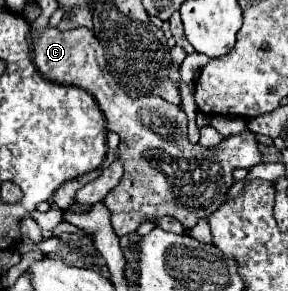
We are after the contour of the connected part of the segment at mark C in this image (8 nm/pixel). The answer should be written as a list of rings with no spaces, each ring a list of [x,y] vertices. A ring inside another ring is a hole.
[[[45,26],[43,30],[31,28],[31,38],[33,38],[33,52],[35,52],[35,66],[37,70],[51,82],[57,84],[69,84],[69,86],[79,86],[87,90],[99,110],[105,116],[107,130],[115,132],[121,136],[121,146],[119,146],[119,158],[123,162],[125,174],[123,180],[107,194],[105,206],[111,212],[111,224],[117,236],[125,236],[133,230],[139,228],[145,220],[155,220],[161,216],[171,216],[177,222],[181,222],[183,228],[193,228],[197,226],[199,220],[207,220],[215,210],[219,210],[225,200],[227,200],[227,190],[233,186],[233,170],[235,168],[251,168],[261,162],[261,152],[257,148],[255,134],[245,130],[233,136],[223,138],[217,146],[205,148],[201,144],[191,144],[187,138],[187,116],[183,108],[165,102],[159,96],[139,96],[131,98],[125,94],[125,90],[113,80],[113,76],[107,70],[107,62],[103,56],[103,48],[99,40],[93,36],[91,30],[87,28],[71,28],[71,30],[57,30],[51,26]]]

